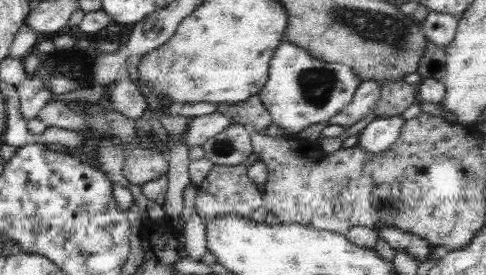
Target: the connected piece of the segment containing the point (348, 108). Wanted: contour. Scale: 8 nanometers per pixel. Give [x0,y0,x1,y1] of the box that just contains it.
[325,80,381,127]

